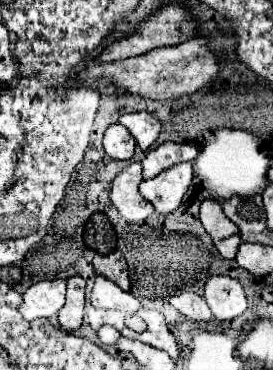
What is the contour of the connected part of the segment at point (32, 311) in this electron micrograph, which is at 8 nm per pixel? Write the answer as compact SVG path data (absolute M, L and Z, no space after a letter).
M39 280L23 294L23 304L19 312L27 320L35 318L51 318L65 304L65 280Z

